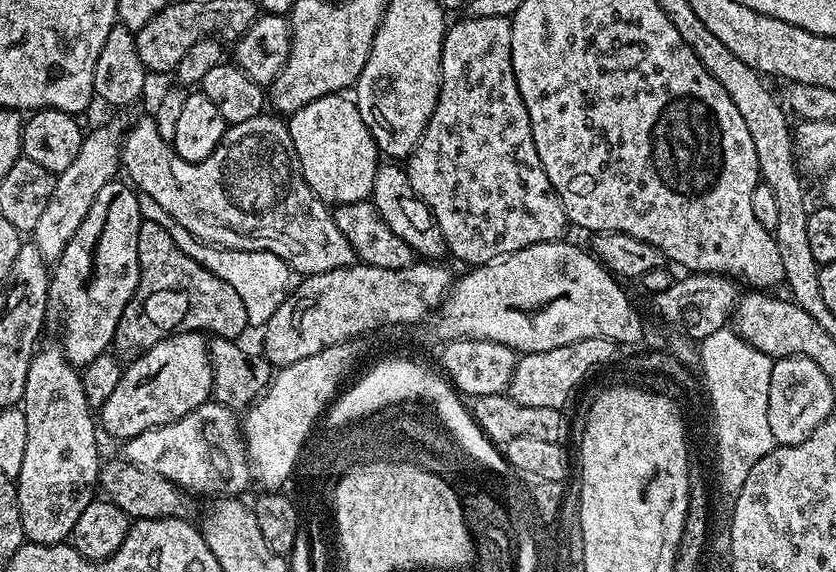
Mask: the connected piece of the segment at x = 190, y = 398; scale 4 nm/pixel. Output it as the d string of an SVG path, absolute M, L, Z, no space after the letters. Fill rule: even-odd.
M180 332L177 336L168 336L153 348L139 353L132 365L124 368L122 378L110 398L98 409L98 424L120 442L131 436L142 434L142 430L155 428L158 424L169 424L186 414L193 412L198 406L209 403L212 396L212 359L208 356L209 341L198 332Z

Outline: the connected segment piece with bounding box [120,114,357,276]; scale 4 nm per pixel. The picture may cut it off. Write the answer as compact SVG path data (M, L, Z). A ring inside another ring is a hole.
M261 114L250 118L250 122L238 122L225 127L224 137L218 142L214 154L193 164L183 160L171 143L160 137L156 121L151 115L144 116L132 129L129 127L125 131L120 146L123 175L140 192L150 194L150 198L154 198L154 202L158 202L158 206L162 206L162 210L166 210L166 214L178 222L178 226L186 226L190 234L206 244L243 252L269 252L285 260L293 272L304 276L357 263L356 251L350 242L346 242L342 230L334 226L332 208L308 188L287 123L275 115L268 115Z

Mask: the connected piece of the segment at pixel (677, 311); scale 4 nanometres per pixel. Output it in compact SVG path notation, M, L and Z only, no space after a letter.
M693 271L691 274L684 274L684 277L673 279L672 284L666 290L655 293L656 312L668 324L673 324L675 331L681 336L688 337L693 342L705 340L714 330L722 330L729 323L730 313L738 299L737 281L731 276L718 272Z

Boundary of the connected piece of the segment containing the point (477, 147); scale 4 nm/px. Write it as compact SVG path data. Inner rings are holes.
M468 16L456 25L449 27L444 34L442 46L442 62L440 63L440 93L438 102L434 106L434 114L422 134L422 138L414 146L414 150L406 157L406 171L410 178L410 186L426 202L428 209L434 214L438 226L444 235L444 243L449 253L453 252L464 266L479 266L490 264L503 257L514 254L523 248L529 248L535 244L550 244L561 239L564 228L569 227L568 215L564 212L562 202L550 186L550 178L546 178L546 170L538 158L538 150L534 146L534 134L530 114L522 102L522 94L518 90L518 82L514 78L514 66L512 65L512 51L510 50L510 38L512 37L512 21L507 16L502 18L478 18Z

